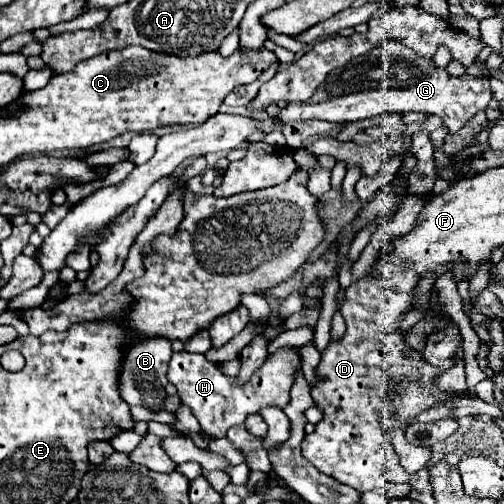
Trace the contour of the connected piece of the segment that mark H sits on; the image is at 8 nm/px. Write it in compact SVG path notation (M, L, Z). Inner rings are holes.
M282 347L274 355L268 355L264 365L250 377L248 383L238 387L234 377L224 375L218 369L218 363L212 363L202 353L180 351L170 359L168 381L176 385L182 405L192 409L192 415L198 419L202 431L210 437L224 437L226 431L234 425L242 425L244 419L252 413L258 413L266 405L284 407L288 403L288 393L294 383L294 369L300 365L298 349Z

